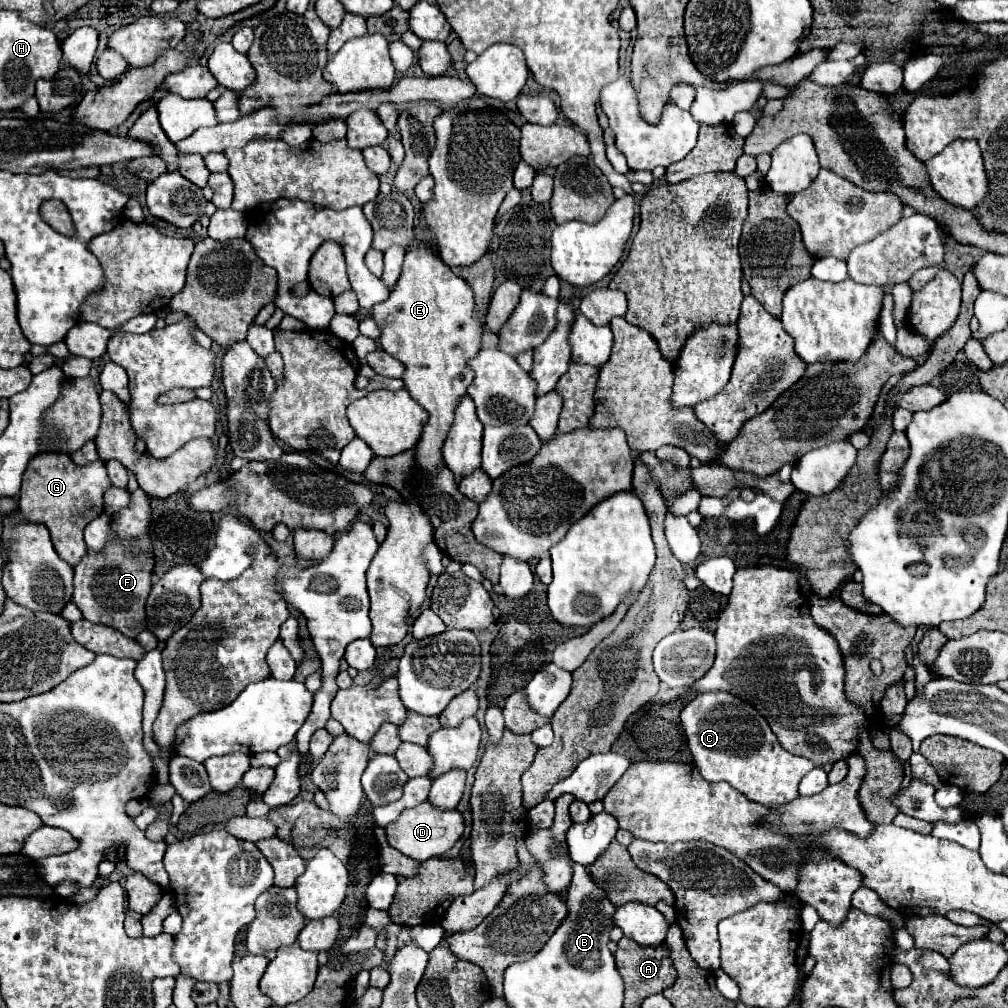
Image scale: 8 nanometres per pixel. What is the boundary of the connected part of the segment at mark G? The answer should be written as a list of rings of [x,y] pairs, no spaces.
[[[39,453],[29,461],[19,493],[19,511],[31,523],[41,523],[49,529],[55,551],[71,567],[87,553],[83,529],[103,511],[103,493],[111,487],[103,461],[89,465],[75,465],[61,453]]]

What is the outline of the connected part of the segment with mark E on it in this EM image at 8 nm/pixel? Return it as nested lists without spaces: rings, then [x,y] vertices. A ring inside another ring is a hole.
[[[429,247],[407,249],[397,285],[387,301],[373,307],[373,319],[381,329],[383,351],[405,365],[405,389],[427,409],[429,421],[417,443],[417,465],[433,473],[441,465],[441,445],[453,421],[453,409],[473,381],[467,359],[481,351],[483,323],[475,317],[473,289],[455,275]]]

